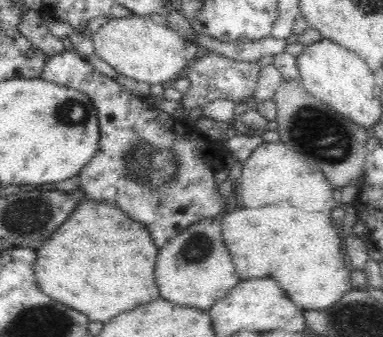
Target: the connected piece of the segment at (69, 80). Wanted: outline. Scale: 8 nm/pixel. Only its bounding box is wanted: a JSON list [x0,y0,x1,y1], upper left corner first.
[41,49,225,250]

